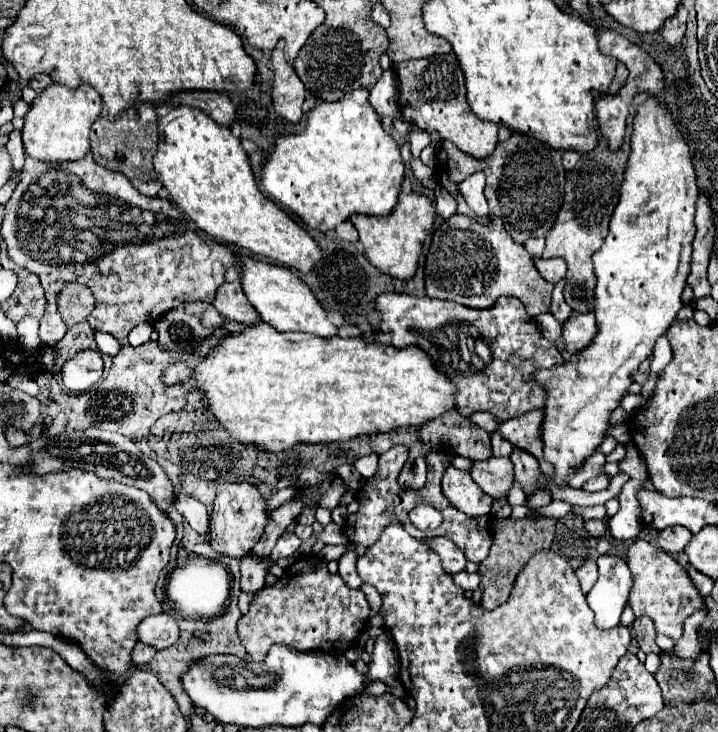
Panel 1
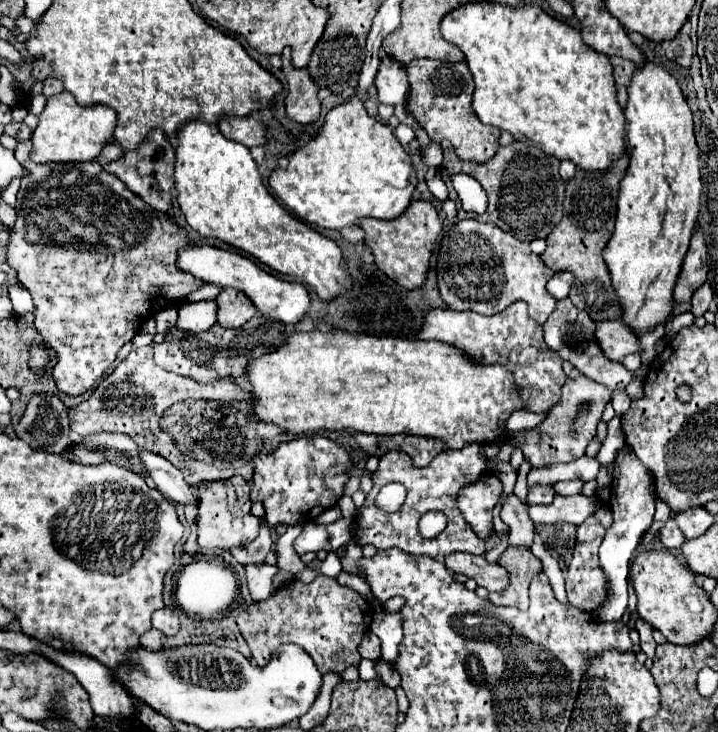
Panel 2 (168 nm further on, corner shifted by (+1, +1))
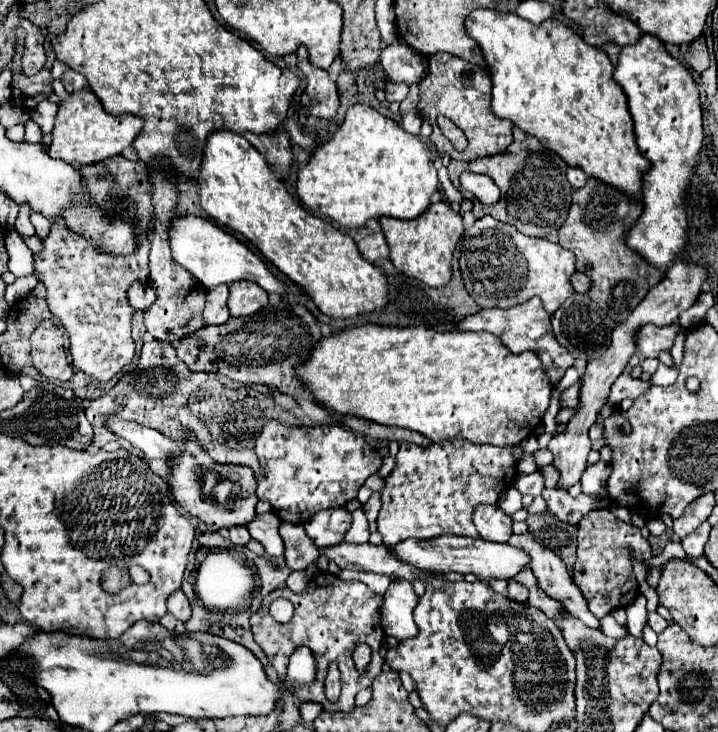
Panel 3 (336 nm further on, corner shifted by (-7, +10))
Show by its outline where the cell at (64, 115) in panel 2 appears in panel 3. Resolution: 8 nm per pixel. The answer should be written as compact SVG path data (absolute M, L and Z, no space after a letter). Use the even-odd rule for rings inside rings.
M82 88L78 92L72 92L66 102L58 106L54 130L52 130L52 142L48 146L50 158L58 158L64 162L78 162L78 164L94 164L104 160L106 156L120 154L126 146L132 144L136 134L142 128L142 120L138 116L122 114L122 116L110 116L100 100L92 94L90 88Z

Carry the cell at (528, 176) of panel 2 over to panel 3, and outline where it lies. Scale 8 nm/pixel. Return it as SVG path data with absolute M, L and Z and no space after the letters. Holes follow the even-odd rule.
M528 136L522 142L512 142L512 146L506 148L504 152L482 158L482 160L472 160L472 162L450 160L448 164L450 180L460 192L462 192L462 186L458 182L458 176L464 170L486 174L500 188L500 202L496 206L472 208L476 218L482 218L486 214L494 216L500 222L516 226L518 232L526 236L548 236L558 232L558 228L564 224L568 208L570 208L570 194L572 194L570 182L566 180L566 168L568 164L556 152L550 152L548 148L544 148L534 136Z

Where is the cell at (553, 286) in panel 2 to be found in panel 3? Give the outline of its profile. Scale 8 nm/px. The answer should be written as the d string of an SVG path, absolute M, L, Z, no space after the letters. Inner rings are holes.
M574 272L574 274L570 276L570 282L572 282L574 290L580 292L580 294L586 294L588 288L590 288L590 280L588 280L582 272Z

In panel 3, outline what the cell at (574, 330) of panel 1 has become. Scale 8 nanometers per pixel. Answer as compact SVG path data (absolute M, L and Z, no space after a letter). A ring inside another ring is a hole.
M644 324L638 328L634 340L636 340L636 352L640 358L658 358L662 350L670 350L676 332L680 330L680 324L670 324L670 326L654 326L654 324Z

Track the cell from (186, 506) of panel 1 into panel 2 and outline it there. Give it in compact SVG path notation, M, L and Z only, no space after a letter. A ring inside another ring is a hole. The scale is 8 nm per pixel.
M140 449L140 461L144 463L148 475L156 483L156 489L166 497L174 499L180 505L194 505L196 507L196 495L192 493L190 485L184 481L182 471L174 467L170 461L160 457L154 451Z

